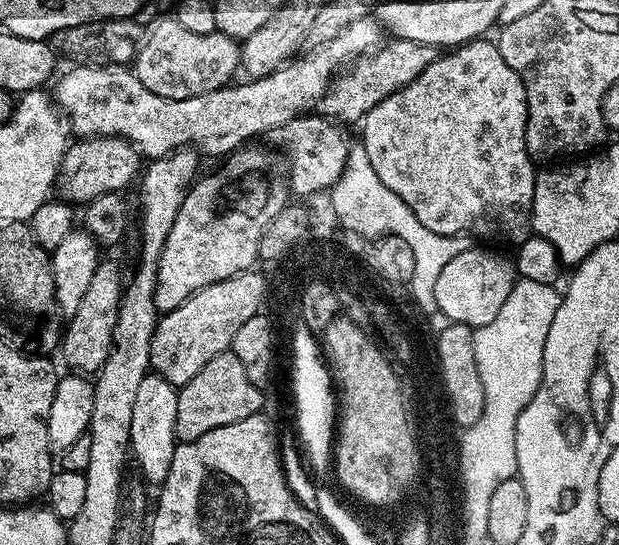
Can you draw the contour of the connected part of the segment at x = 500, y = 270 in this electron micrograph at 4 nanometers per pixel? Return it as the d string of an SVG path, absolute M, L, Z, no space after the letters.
M471 248L460 252L440 271L436 280L437 313L446 317L447 323L459 322L471 328L489 324L500 312L508 292L512 292L516 281L516 271L509 257L497 254L494 250Z

